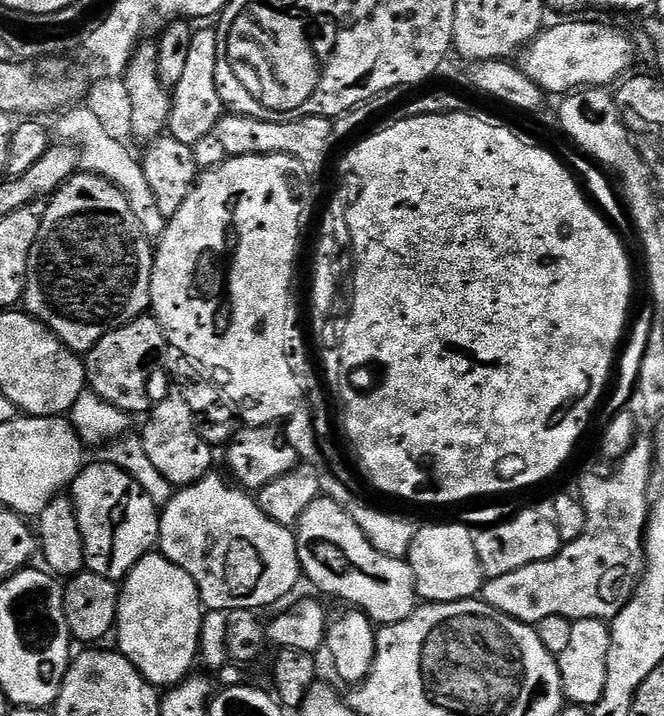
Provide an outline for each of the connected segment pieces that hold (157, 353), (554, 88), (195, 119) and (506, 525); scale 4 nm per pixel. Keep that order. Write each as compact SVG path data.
M145 314L134 318L129 324L115 328L92 345L91 352L86 356L87 387L98 398L104 399L120 411L147 414L154 407L152 392L148 389L148 383L152 380L152 367L163 358L164 351L169 351L169 348L168 335L155 316Z
M568 18L565 24L545 27L522 53L525 74L546 94L553 92L556 98L581 86L615 85L632 64L632 46L624 35L606 24L576 19L580 18Z
M209 26L193 31L190 55L178 86L171 89L172 109L166 129L167 135L178 138L178 142L192 145L215 132L218 122L225 116L226 109L218 94L218 38L215 27Z
M528 508L501 524L492 524L481 532L475 533L478 561L487 578L502 578L502 574L510 574L510 570L522 570L522 566L530 566L534 562L546 562L559 554L562 547L558 526L551 515L535 512Z

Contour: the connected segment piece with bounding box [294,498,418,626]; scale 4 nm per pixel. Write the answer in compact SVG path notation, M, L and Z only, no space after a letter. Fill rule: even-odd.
M321 498L310 502L306 506L306 514L297 522L294 535L296 537L296 549L300 559L301 573L316 588L321 588L328 596L333 596L336 600L345 600L345 605L353 609L367 612L372 623L377 626L402 622L410 618L410 614L418 607L418 597L414 570L407 559L399 560L393 556L382 554L362 534L358 522L354 522L351 511L347 507L343 508L336 500Z

